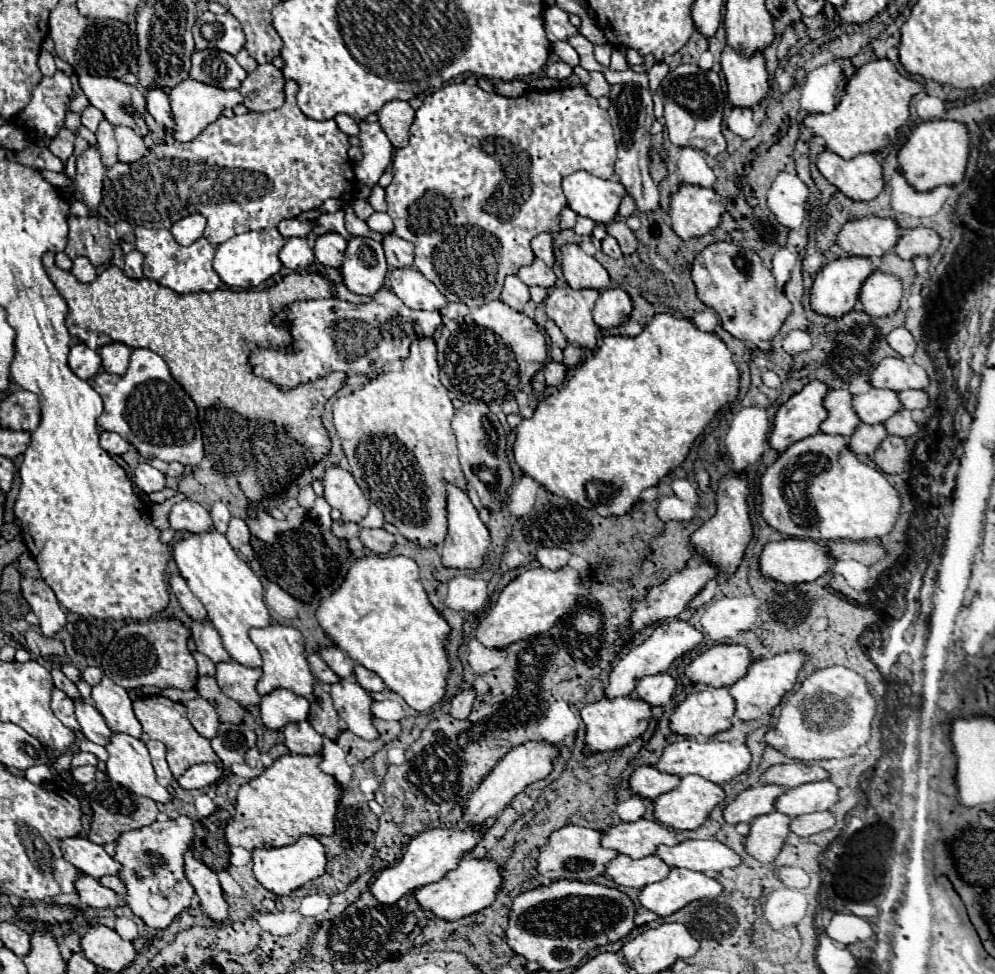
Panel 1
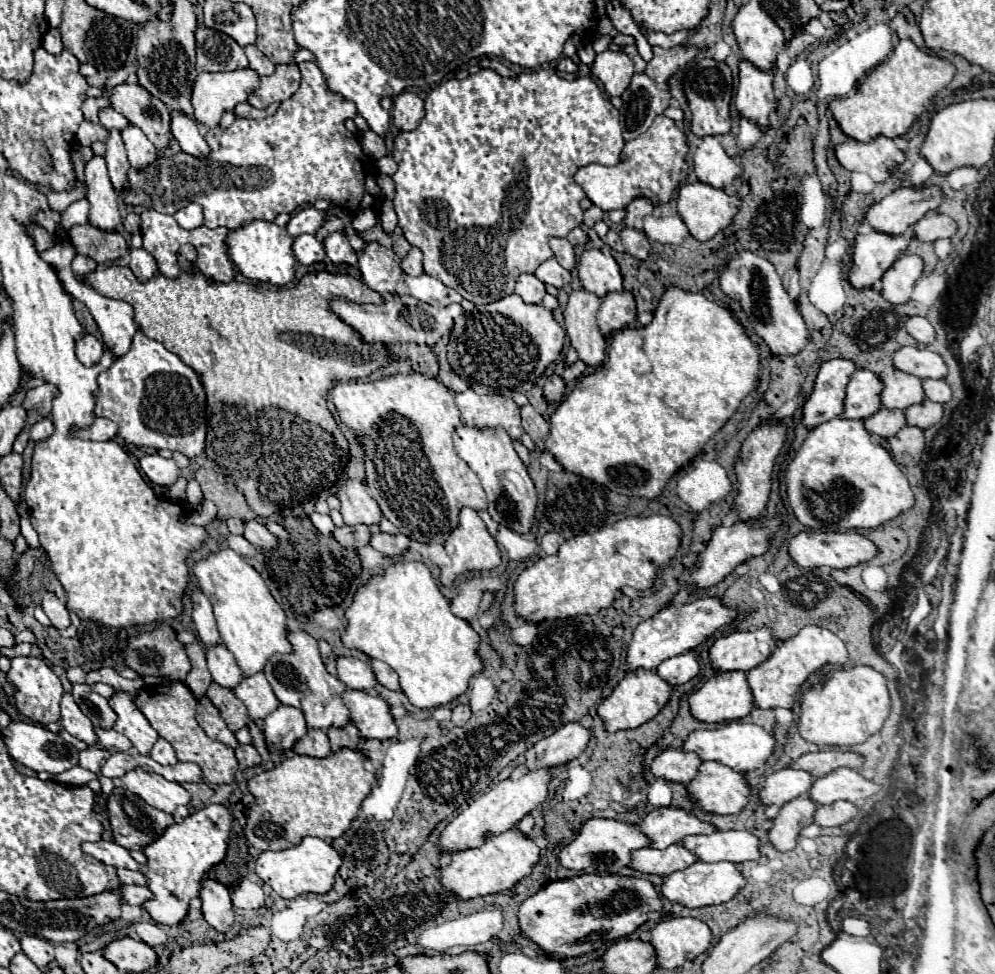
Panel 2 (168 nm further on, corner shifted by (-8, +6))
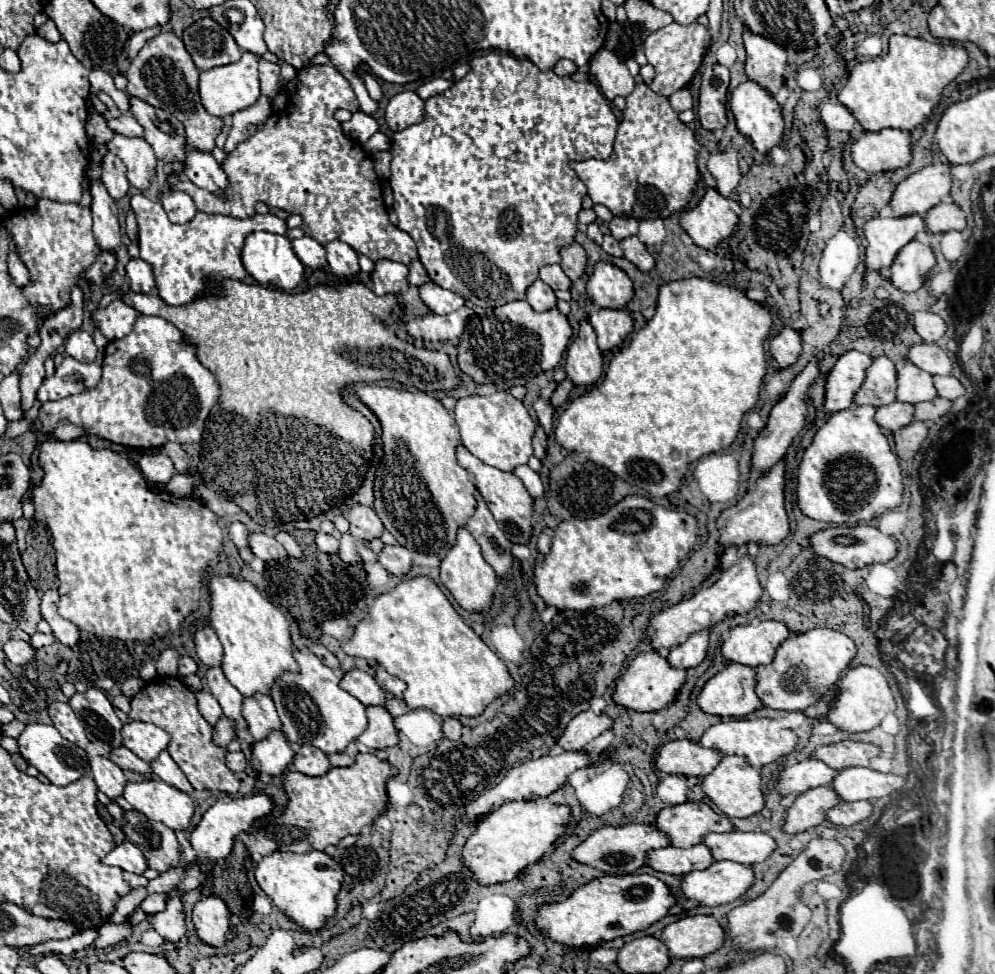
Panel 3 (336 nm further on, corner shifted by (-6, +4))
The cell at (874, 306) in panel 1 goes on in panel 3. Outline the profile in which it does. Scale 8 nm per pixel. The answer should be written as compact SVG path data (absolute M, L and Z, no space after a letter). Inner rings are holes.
M911 240L907 246L903 246L903 250L899 250L895 262L891 264L889 280L901 292L917 292L933 266L933 250L919 240Z

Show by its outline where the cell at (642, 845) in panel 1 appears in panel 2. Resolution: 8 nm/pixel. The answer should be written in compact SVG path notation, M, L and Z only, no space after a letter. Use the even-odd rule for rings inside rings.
M673 806L655 808L653 812L649 812L645 816L645 820L639 824L639 828L653 840L653 844L651 844L653 848L667 848L671 844L681 842L689 834L713 834L715 832L715 826L713 824L699 820L693 812L685 812L683 808L673 808Z

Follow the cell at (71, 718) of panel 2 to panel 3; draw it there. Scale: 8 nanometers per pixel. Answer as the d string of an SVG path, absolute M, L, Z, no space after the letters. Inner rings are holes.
M67 702L49 704L49 718L53 720L53 726L61 732L63 738L67 738L69 742L73 742L73 744L77 744L89 752L91 742L87 740L79 718L75 716L75 712L71 710L71 706Z

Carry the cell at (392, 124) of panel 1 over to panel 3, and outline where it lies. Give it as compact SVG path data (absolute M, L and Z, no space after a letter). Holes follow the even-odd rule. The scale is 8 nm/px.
M401 92L389 100L389 106L385 110L385 120L391 132L405 130L411 124L417 124L423 120L423 100L415 92Z

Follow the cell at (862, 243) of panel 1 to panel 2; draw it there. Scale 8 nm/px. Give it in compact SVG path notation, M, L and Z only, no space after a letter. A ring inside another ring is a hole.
M937 184L931 186L901 186L881 202L867 210L867 222L881 232L905 234L927 212L935 210L943 202L943 190Z

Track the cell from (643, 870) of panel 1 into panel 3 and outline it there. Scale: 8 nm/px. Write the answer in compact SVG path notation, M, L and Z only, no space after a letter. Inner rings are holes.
M695 844L691 848L667 846L661 850L647 852L647 864L657 872L667 874L687 874L691 870L705 870L713 864L713 856L705 844Z

